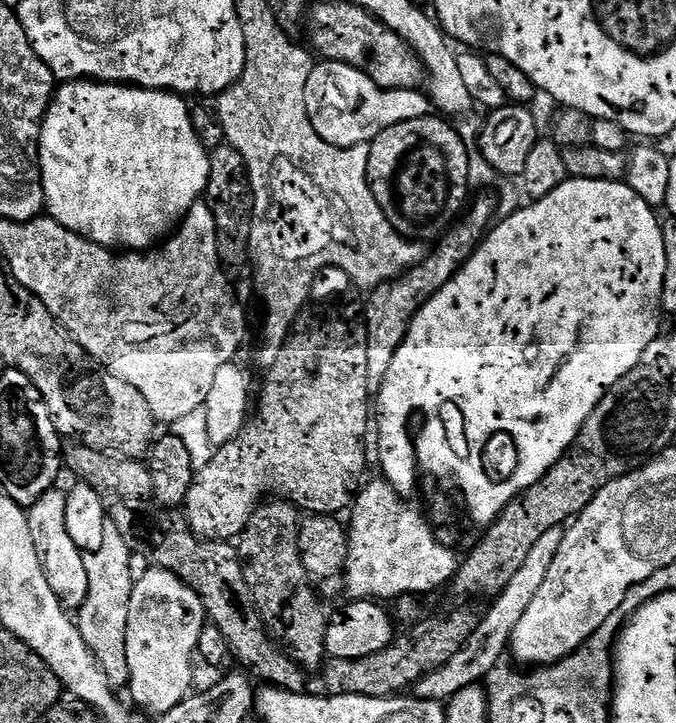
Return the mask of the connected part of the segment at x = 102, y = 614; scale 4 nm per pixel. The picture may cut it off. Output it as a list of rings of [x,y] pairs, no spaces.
[[[105,523],[103,546],[83,560],[88,580],[88,594],[80,606],[76,621],[95,660],[103,668],[107,681],[114,690],[124,689],[129,685],[129,662],[126,659],[126,626],[128,625],[130,598],[136,581],[132,574],[132,548],[123,538],[121,532],[112,525]]]

